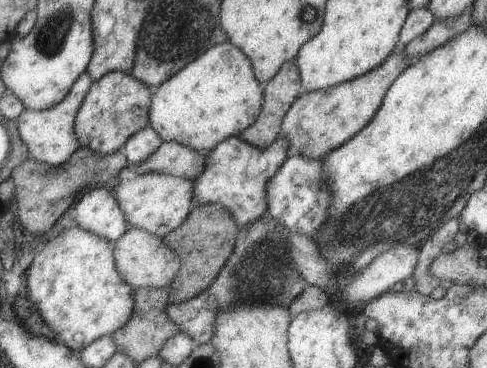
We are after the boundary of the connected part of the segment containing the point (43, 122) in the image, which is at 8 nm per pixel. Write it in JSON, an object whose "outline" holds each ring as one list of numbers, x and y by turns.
{"outline":[[85,72,82,76,79,76,79,79,73,84,62,102,52,108,41,111,26,109,17,118,19,135,27,145,29,159,39,160,39,162,49,164,49,166,60,166,65,164,80,148,79,140,75,136,75,120,77,112,81,108,81,104,83,104,83,100,85,100,85,96,87,96,87,92,89,92,93,82,91,76]]}

